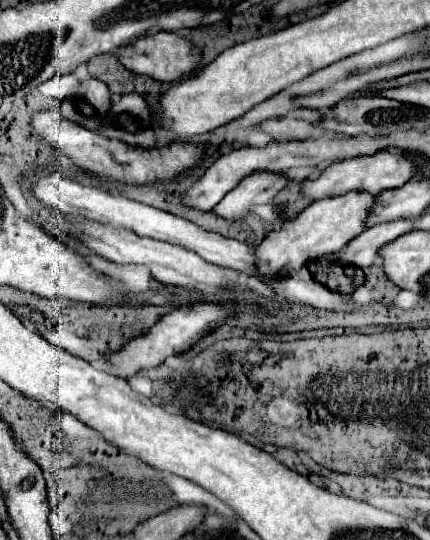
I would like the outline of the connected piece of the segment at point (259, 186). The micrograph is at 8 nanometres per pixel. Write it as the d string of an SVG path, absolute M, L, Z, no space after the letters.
M251 173L251 177L245 177L235 189L231 189L217 205L215 213L223 219L235 221L243 219L253 205L259 203L271 203L273 197L287 187L289 179L277 173Z

